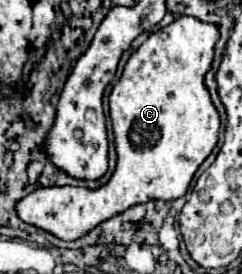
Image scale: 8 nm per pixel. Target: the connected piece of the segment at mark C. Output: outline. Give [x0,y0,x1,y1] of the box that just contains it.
[16,16,220,240]

